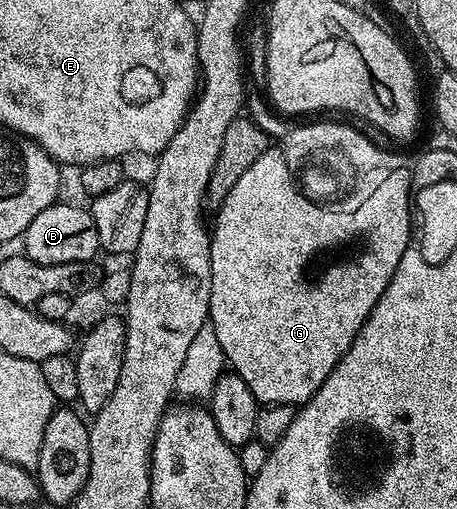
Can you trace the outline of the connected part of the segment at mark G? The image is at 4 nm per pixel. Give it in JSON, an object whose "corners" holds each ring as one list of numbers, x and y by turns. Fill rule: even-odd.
{"corners":[[268,146,265,154,237,178,233,190,217,206,211,234,211,311,209,323,217,330,223,359,253,390,260,405,302,406,317,394,333,366,357,338,373,306,385,294,385,286,401,262,401,254,412,247,413,189,411,170,395,172,369,203,355,216,340,218,319,212,309,198,297,190,295,178,278,147]]}

